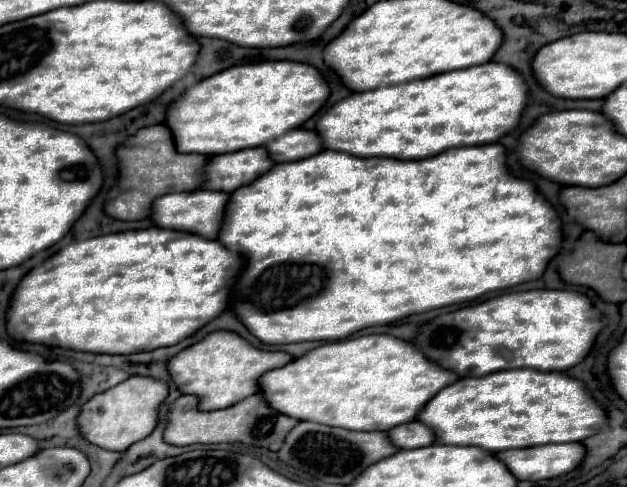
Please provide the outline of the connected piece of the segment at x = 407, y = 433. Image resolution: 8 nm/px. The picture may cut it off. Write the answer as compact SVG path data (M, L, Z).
M415 420L395 426L387 434L389 434L389 440L397 448L421 448L421 446L429 446L435 442L433 432L425 424L415 422Z

